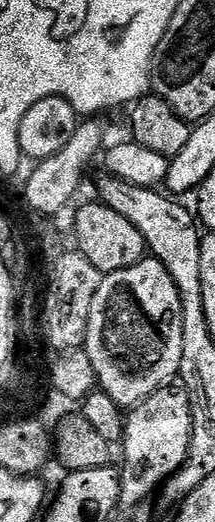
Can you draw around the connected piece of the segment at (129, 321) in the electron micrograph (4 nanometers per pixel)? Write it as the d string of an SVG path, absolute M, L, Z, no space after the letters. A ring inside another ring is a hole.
M144 257L139 263L132 265L128 269L120 269L119 271L111 271L103 274L100 289L96 289L96 297L92 297L92 309L88 313L84 349L88 353L88 361L92 361L92 369L96 369L96 377L98 378L97 386L104 393L108 393L108 397L112 399L119 409L133 409L137 407L149 395L156 393L161 387L167 386L173 380L170 378L175 378L178 375L178 370L180 369L180 353L184 350L184 329L182 328L180 293L172 281L172 277L168 277L168 269L164 269L164 265L160 260L153 257Z

